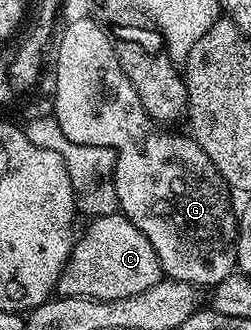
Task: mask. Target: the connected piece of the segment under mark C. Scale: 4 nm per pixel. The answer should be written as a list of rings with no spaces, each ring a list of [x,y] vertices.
[[[126,215],[99,216],[90,224],[93,225],[82,236],[80,233],[79,239],[74,243],[65,269],[57,280],[56,291],[61,296],[88,296],[93,300],[131,298],[132,295],[143,294],[162,280],[160,260],[154,246],[151,246],[143,231],[137,229]]]

